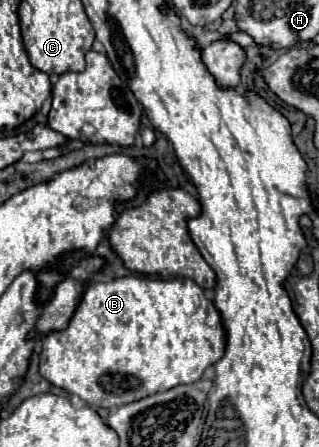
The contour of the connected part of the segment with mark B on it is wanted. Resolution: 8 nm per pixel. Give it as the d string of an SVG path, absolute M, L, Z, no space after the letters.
M123 277L111 281L93 281L69 321L69 327L51 333L43 339L43 351L39 361L41 375L91 403L93 407L119 407L139 401L147 395L173 389L177 385L195 383L203 377L203 371L217 363L225 351L225 331L219 311L205 297L203 289L185 277L177 279L149 279L149 277Z

